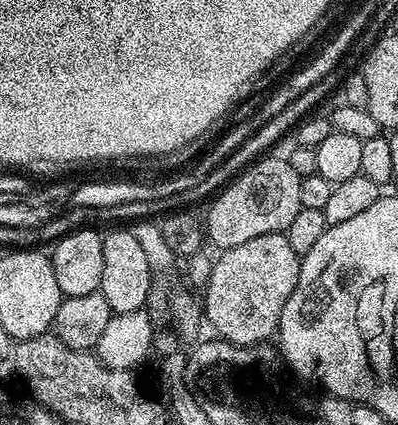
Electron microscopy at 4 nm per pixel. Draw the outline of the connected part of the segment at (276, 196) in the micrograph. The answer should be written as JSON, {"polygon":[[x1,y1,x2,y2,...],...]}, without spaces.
{"polygon":[[262,157,251,163,209,200,210,208,207,209,206,215,204,214,206,237,211,244,214,242,218,249,244,245,244,241,252,241,252,237,264,237,264,233,285,233,288,225,292,225,293,219,296,218,296,213,300,213,302,176,296,173,296,169,292,169,292,165,285,158,270,158]]}

